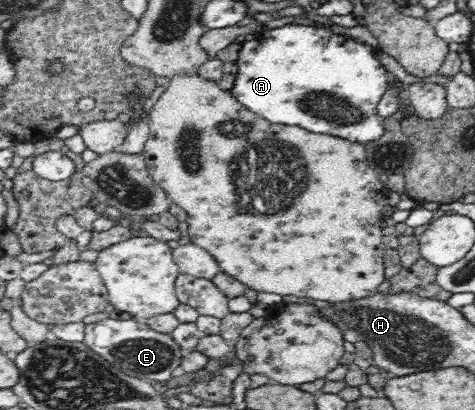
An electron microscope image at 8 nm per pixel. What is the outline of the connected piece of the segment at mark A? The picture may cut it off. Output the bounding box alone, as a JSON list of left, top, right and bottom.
[229,22,389,145]

